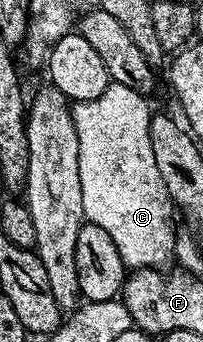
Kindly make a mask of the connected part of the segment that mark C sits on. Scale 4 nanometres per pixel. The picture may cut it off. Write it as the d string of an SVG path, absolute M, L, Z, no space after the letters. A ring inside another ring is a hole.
M110 82L98 99L74 102L71 109L80 144L80 188L84 196L85 221L104 228L104 232L112 236L116 252L120 252L123 264L131 271L166 268L175 257L176 207L168 196L168 188L164 188L164 180L160 180L160 168L156 168L150 139L152 109L146 102L149 102L147 95L132 92L132 88L124 88L119 82Z

